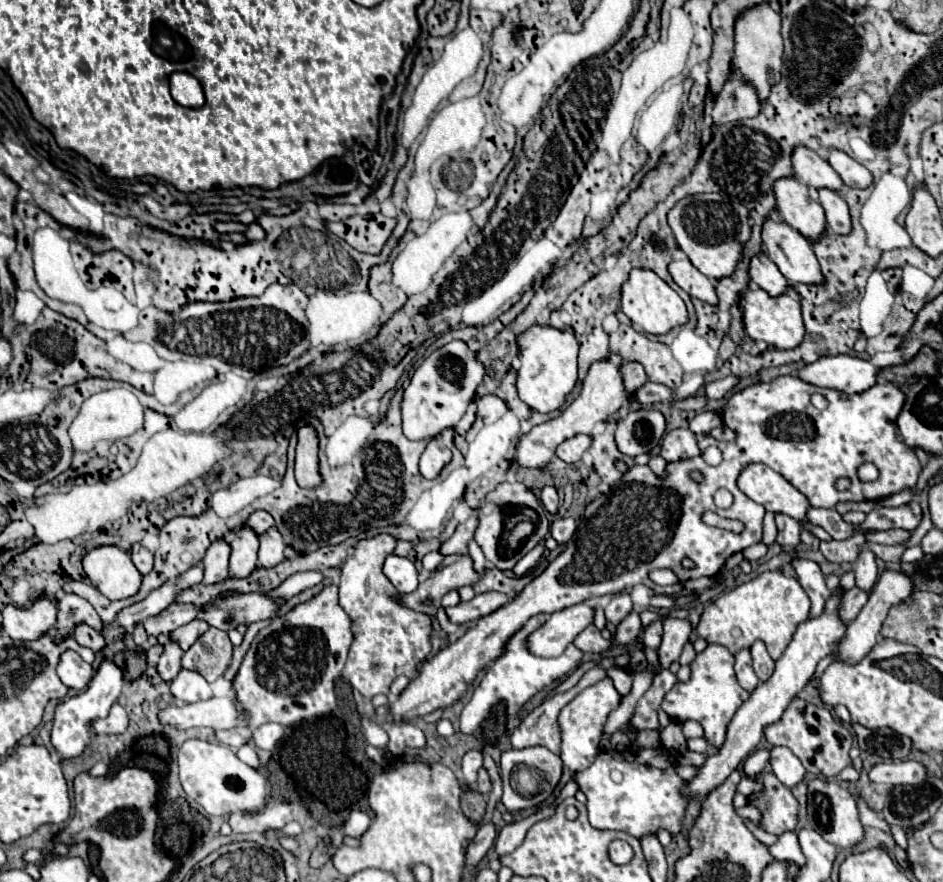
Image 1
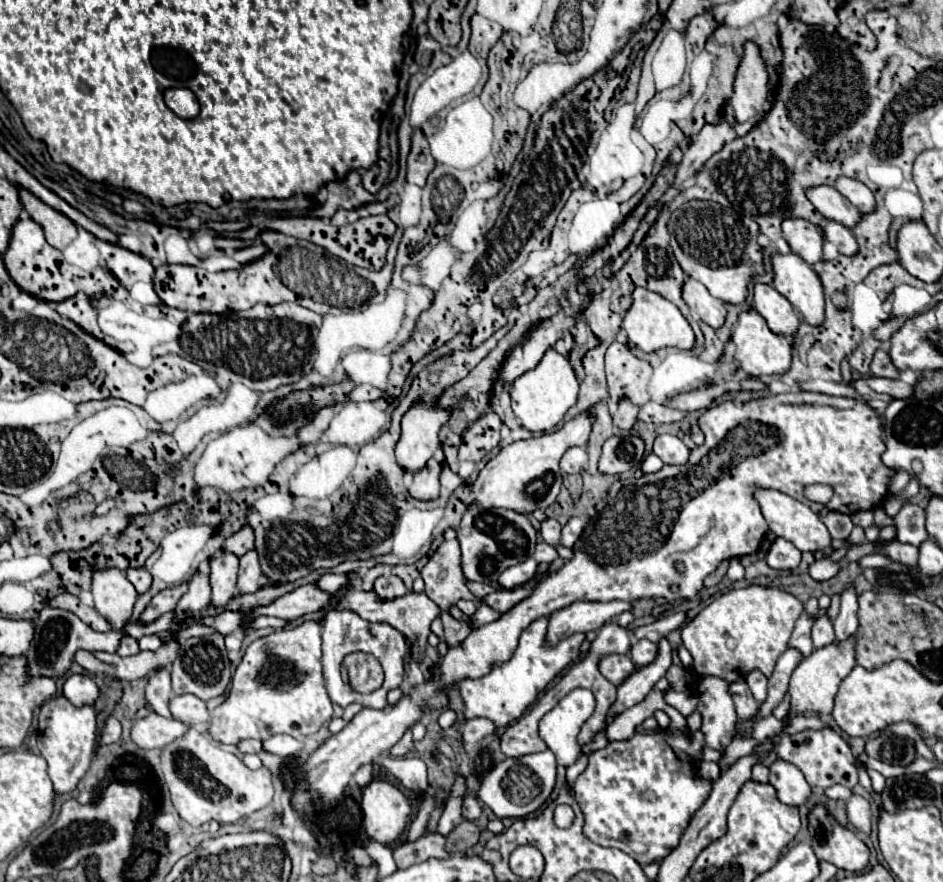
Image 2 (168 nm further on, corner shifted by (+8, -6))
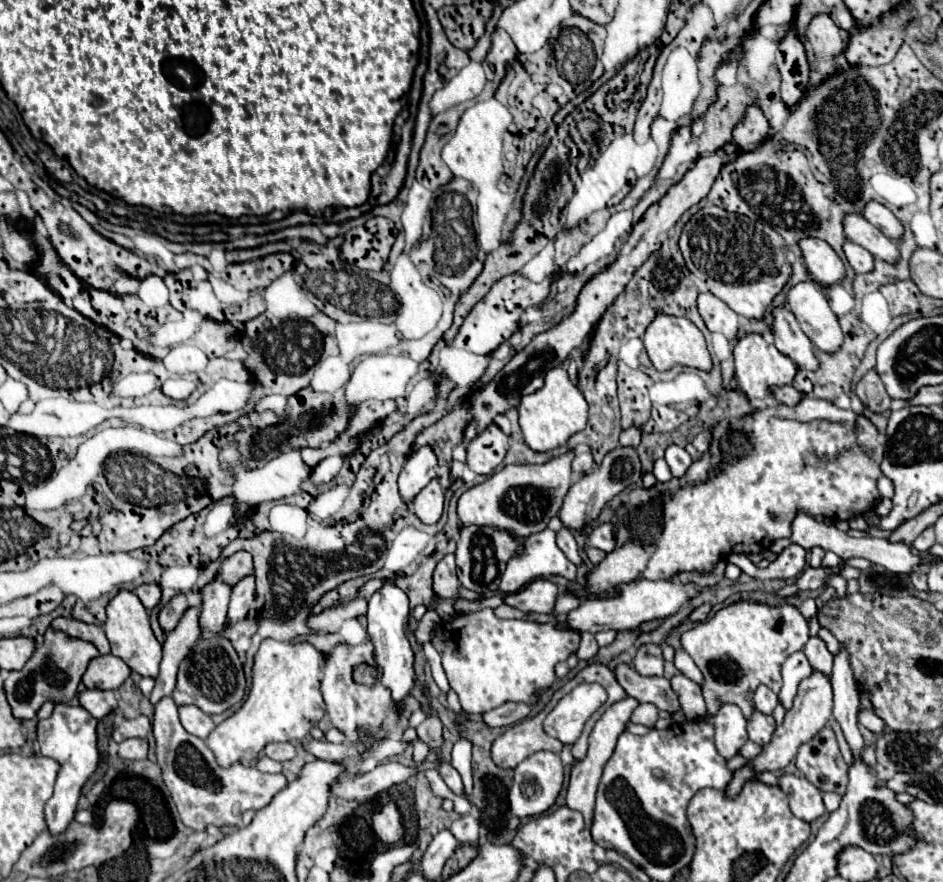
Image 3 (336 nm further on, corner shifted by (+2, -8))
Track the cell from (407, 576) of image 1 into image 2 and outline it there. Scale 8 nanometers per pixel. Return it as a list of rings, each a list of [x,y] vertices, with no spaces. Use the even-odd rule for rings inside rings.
[[[389,574],[389,576],[379,576],[375,580],[375,592],[381,598],[397,598],[397,596],[407,594],[407,588],[399,576]]]

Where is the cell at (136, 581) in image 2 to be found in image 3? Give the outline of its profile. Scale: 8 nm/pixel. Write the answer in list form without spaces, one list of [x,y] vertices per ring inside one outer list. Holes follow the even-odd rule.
[[[143,584],[135,590],[135,594],[147,610],[153,610],[161,600],[161,588],[157,584]]]

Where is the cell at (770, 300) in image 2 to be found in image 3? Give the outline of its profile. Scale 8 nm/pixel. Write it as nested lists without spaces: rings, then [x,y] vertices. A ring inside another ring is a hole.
[[[783,306],[773,310],[773,334],[775,334],[775,348],[791,358],[797,368],[805,370],[817,370],[817,358],[813,354],[813,344],[809,344],[809,338],[797,328],[797,320],[793,320],[793,312]]]

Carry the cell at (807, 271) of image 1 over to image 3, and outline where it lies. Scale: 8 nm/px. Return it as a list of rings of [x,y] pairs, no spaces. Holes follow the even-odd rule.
[[[801,282],[789,290],[789,306],[801,330],[821,352],[833,354],[843,344],[843,332],[815,282]]]

